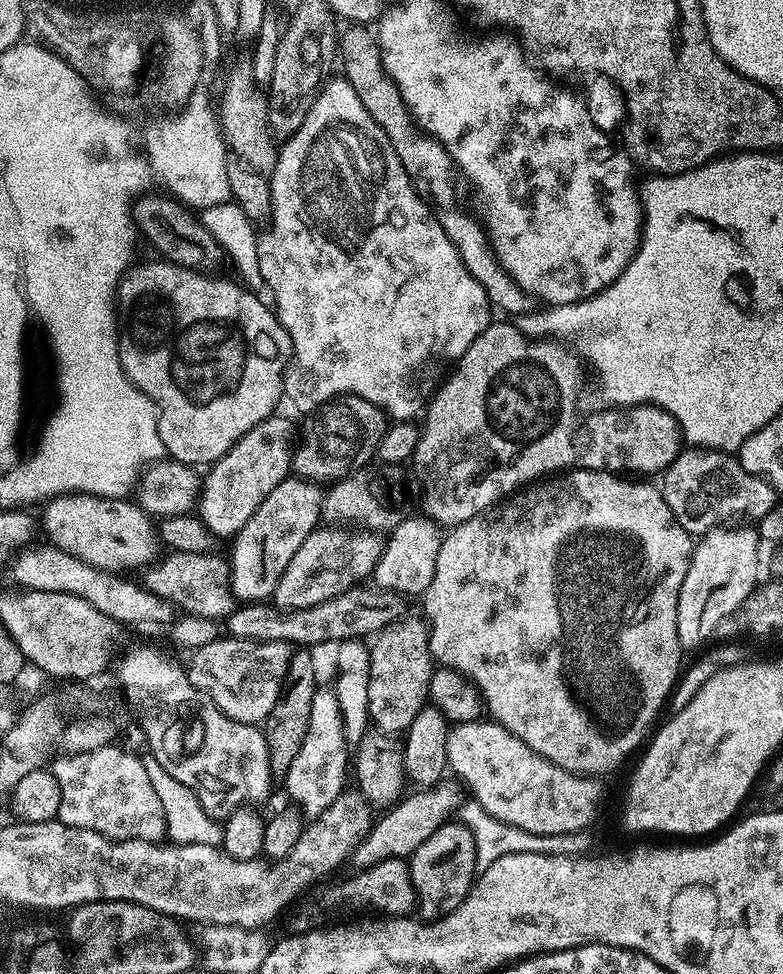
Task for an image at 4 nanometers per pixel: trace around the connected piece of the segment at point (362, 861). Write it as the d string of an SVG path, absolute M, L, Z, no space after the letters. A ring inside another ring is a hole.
M441 782L431 788L409 791L393 808L387 809L384 816L373 823L372 829L358 842L350 857L350 864L356 872L367 872L368 869L378 866L378 862L387 860L404 860L411 858L414 850L434 834L443 824L449 823L457 815L462 803L461 785L456 782Z

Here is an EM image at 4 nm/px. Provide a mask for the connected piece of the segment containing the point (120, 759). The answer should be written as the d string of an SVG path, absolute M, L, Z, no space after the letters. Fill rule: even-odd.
M109 746L89 753L61 755L53 759L50 771L58 778L62 792L58 819L66 826L89 828L111 840L154 840L163 841L166 836L166 818L162 814L162 802L146 774L143 759L135 752L127 752L121 746Z

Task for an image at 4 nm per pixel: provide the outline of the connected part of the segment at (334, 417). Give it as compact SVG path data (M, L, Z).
M347 394L337 396L336 399L330 400L326 404L321 404L305 420L308 421L304 424L304 433L301 436L299 433L298 439L294 444L291 471L299 479L309 482L321 482L320 480L335 482L343 480L345 476L367 469L371 465L368 463L373 463L376 448L382 442L385 432L390 427L389 417L384 415L384 411L381 408L374 406L374 402L366 402L366 398Z

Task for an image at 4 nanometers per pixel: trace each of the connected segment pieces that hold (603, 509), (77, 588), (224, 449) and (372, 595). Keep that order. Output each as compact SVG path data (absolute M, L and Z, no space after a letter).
M577 467L549 475L517 491L495 508L455 525L449 531L452 533L441 539L438 562L434 565L434 582L430 582L422 597L433 661L463 675L476 688L487 715L492 715L489 717L495 723L510 730L510 734L530 746L530 750L562 766L567 772L593 778L603 777L603 772L618 767L636 747L639 749L645 743L650 729L657 723L660 707L665 706L672 696L674 681L682 672L678 594L682 590L682 578L686 578L686 570L692 561L694 537L680 525L678 518L674 518L659 487L655 483L643 484L640 480L643 479Z
M47 542L33 543L31 546L25 546L11 557L10 567L12 566L13 585L19 586L21 589L29 592L61 592L62 594L74 594L78 598L82 598L86 602L90 602L90 606L94 606L94 610L98 610L102 614L106 614L106 618L110 618L117 625L120 624L163 624L168 626L174 620L174 609L172 604L166 602L162 598L158 598L156 594L149 591L141 583L127 580L127 575L107 572L101 568L90 566L86 562L82 562L78 558L74 558L74 554L66 554L66 550L55 548L53 544Z
M155 258L149 264L137 263L129 267L124 277L120 279L114 297L114 307L118 317L118 354L122 370L130 378L130 382L142 394L146 394L156 403L158 413L158 434L162 438L165 453L180 464L189 466L211 466L221 460L224 455L254 426L258 426L267 416L277 411L276 403L284 396L284 374L288 370L292 358L292 339L288 331L280 325L275 311L269 305L263 304L254 295L251 288L243 283L232 280L219 280L216 274L196 272L193 268L183 268L163 258Z
M368 586L349 588L347 592L338 594L318 606L299 608L293 612L285 612L283 608L278 608L271 602L245 603L226 618L227 635L233 640L253 640L258 644L286 642L293 646L332 646L342 640L368 638L373 634L379 634L389 624L405 615L405 601L395 592L386 592L375 586L364 587Z

